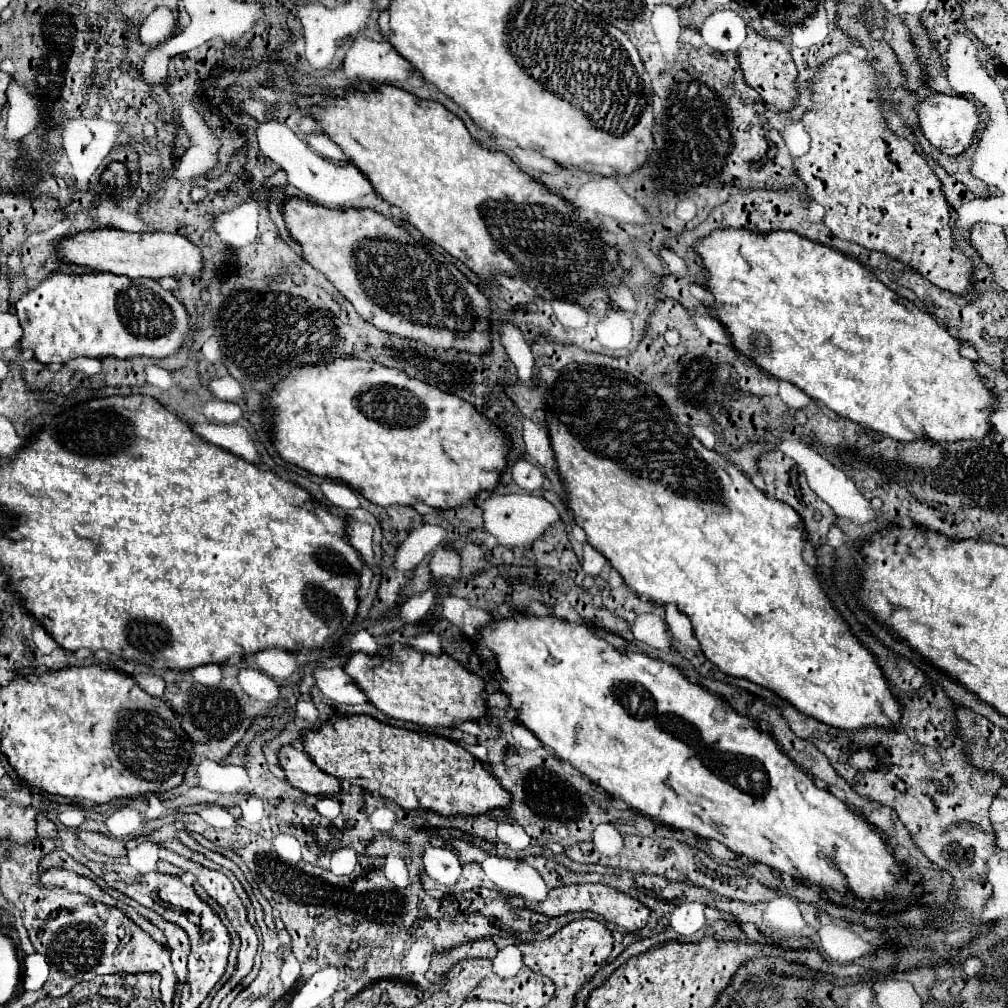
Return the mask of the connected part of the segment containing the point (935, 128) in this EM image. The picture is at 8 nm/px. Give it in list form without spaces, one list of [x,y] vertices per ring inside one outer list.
[[[946,94],[928,96],[916,104],[916,112],[918,112],[920,132],[930,140],[930,144],[934,148],[938,148],[940,152],[944,152],[948,156],[956,156],[960,152],[964,152],[976,136],[976,130],[978,130],[976,104],[968,102],[962,96],[946,96]]]

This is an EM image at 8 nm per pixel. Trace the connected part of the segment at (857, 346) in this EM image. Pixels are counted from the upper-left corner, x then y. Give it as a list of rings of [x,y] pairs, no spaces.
[[[716,228],[708,236],[698,240],[694,244],[694,250],[698,252],[698,258],[704,266],[704,288],[714,296],[710,310],[716,314],[718,322],[726,328],[726,334],[732,340],[732,346],[746,358],[752,358],[766,374],[772,374],[778,380],[792,382],[794,386],[804,390],[810,398],[824,402],[838,416],[846,416],[866,428],[882,432],[900,442],[912,442],[916,438],[930,438],[936,442],[954,442],[954,440],[968,440],[968,438],[984,438],[988,436],[988,430],[992,430],[988,414],[994,402],[994,394],[980,380],[974,368],[974,362],[960,356],[960,340],[952,338],[944,330],[944,326],[940,326],[930,314],[926,314],[924,310],[916,308],[910,300],[898,296],[884,284],[880,284],[874,276],[868,274],[868,270],[864,270],[852,258],[846,258],[840,252],[834,252],[832,248],[824,244],[818,244],[814,240],[808,240],[804,236],[798,236],[786,230],[774,230],[774,232],[760,234],[760,232],[744,230],[744,228],[740,230],[738,228],[722,228],[722,230]]]

